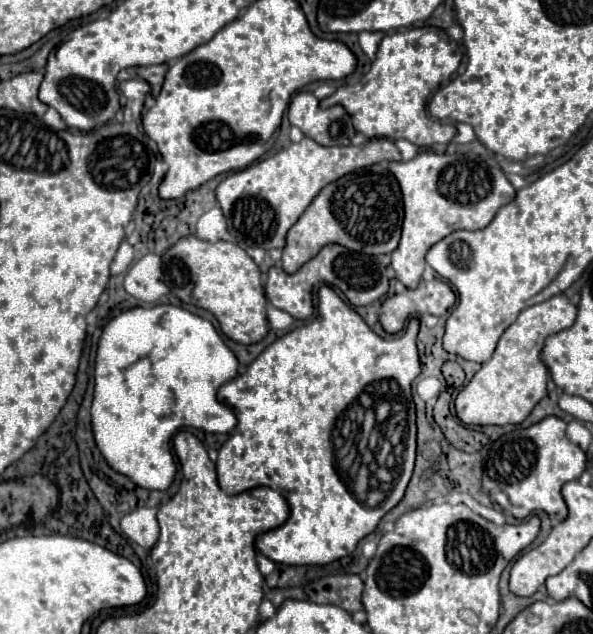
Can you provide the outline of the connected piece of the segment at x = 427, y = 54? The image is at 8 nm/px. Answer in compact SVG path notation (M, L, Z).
M406 29L388 33L376 51L376 61L358 85L340 87L334 95L320 101L320 107L342 105L350 115L354 129L364 137L388 137L406 139L418 147L430 147L434 143L450 143L456 135L454 125L442 125L430 119L424 109L424 97L434 91L444 79L448 79L462 61L462 51L448 35L440 35L440 41L432 47L420 47L418 39L426 29Z

